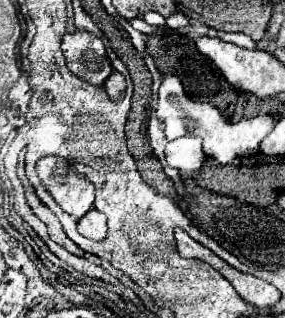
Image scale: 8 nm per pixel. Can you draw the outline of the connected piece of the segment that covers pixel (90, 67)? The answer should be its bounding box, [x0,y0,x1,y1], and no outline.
[62,29,114,85]

